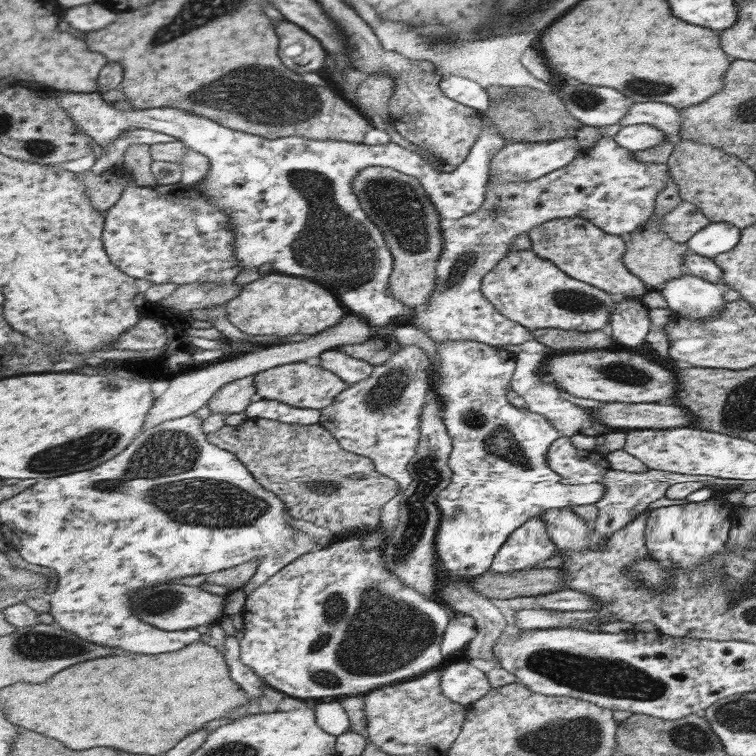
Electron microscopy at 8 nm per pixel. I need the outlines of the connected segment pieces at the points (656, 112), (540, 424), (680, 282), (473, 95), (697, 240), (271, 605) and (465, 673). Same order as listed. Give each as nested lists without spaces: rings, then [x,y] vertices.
[[[639,102],[618,120],[620,126],[649,124],[661,130],[671,143],[677,142],[682,118],[677,109],[659,102]]]
[[[442,340],[435,346],[435,363],[430,366],[431,389],[444,402],[444,422],[453,440],[453,448],[448,457],[448,466],[453,476],[450,484],[438,493],[437,505],[441,521],[435,551],[438,552],[441,572],[447,578],[457,578],[469,583],[489,570],[495,554],[519,526],[547,509],[569,508],[573,504],[594,504],[604,496],[606,486],[599,483],[563,483],[561,476],[546,465],[546,454],[557,438],[555,427],[545,420],[545,416],[527,412],[527,408],[517,410],[505,398],[509,378],[514,374],[513,364],[516,364],[513,353],[471,340]]]
[[[687,273],[667,281],[657,290],[677,319],[711,318],[719,314],[725,304],[719,285]]]
[[[445,76],[440,78],[439,90],[446,98],[474,109],[481,114],[489,106],[490,96],[487,88],[477,84],[472,79],[459,76]]]
[[[711,222],[685,242],[685,247],[691,253],[712,259],[731,250],[739,240],[740,229],[727,222]]]
[[[349,536],[347,538],[334,538],[330,544],[316,552],[307,552],[299,556],[294,561],[283,566],[273,577],[267,579],[260,586],[257,586],[249,595],[245,595],[242,606],[242,628],[243,637],[238,641],[240,648],[239,659],[248,666],[264,682],[267,687],[274,688],[284,695],[299,699],[309,699],[312,701],[321,701],[325,696],[345,696],[345,694],[355,694],[360,696],[361,692],[375,690],[379,686],[395,684],[399,680],[407,680],[411,676],[419,676],[423,672],[429,672],[431,666],[435,668],[441,662],[441,634],[443,628],[449,620],[447,610],[437,604],[427,600],[427,597],[413,588],[407,588],[397,576],[383,564],[381,558],[381,547],[373,550],[363,550],[363,540],[365,536]]]
[[[456,662],[441,669],[439,689],[449,701],[468,706],[470,703],[479,700],[484,694],[487,694],[487,691],[490,689],[490,683],[487,682],[486,673],[475,668],[475,663]]]

